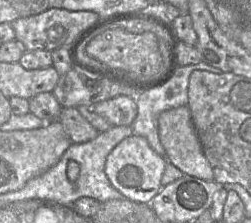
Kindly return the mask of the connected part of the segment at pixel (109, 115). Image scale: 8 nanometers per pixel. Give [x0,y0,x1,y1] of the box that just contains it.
[89,95,137,126]

